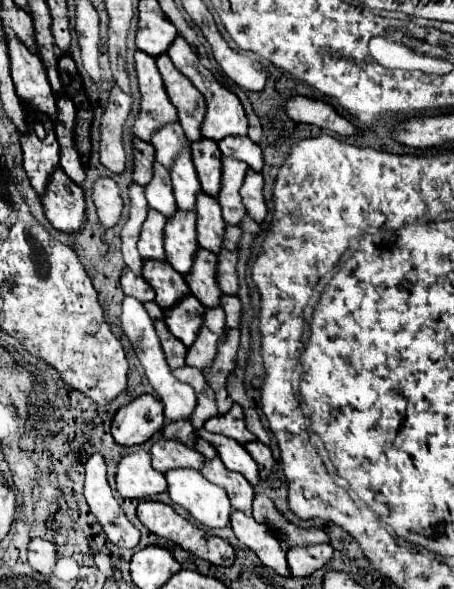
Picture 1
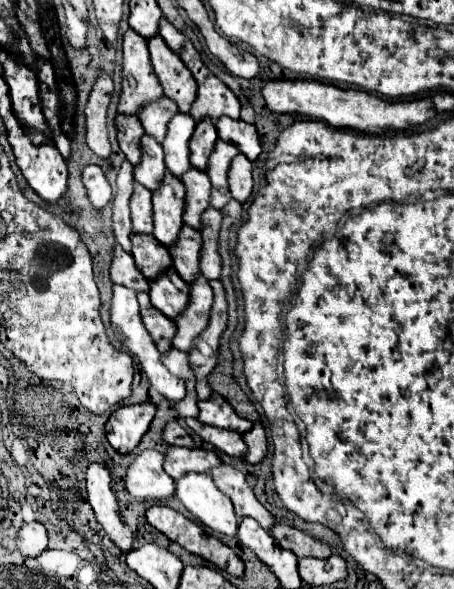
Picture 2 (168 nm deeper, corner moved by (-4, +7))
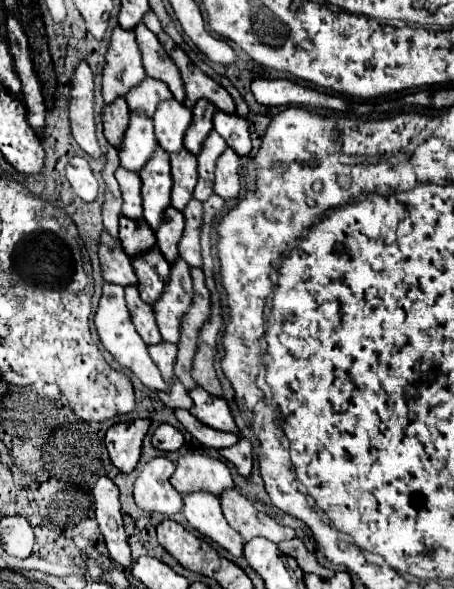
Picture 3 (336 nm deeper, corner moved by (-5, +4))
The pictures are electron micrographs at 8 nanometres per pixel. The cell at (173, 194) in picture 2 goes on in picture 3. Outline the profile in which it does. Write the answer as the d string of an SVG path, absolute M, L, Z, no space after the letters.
M158 145L146 165L140 169L142 179L142 199L144 199L144 219L154 229L160 225L160 215L164 207L170 205L170 159L168 153Z

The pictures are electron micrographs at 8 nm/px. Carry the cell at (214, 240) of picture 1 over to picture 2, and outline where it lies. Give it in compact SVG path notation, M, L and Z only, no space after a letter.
M191 168L187 176L183 176L183 184L187 188L187 212L183 214L185 224L195 230L201 230L201 216L211 206L211 182L205 172L197 172Z

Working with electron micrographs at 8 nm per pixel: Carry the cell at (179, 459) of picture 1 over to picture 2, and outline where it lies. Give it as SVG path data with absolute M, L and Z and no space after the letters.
M167 446L163 468L173 480L177 480L185 472L209 472L215 464L221 464L221 460L213 450Z

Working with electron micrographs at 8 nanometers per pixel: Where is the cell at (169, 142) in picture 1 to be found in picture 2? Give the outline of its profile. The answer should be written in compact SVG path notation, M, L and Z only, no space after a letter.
M169 98L157 100L155 104L147 104L143 112L139 112L139 122L145 128L145 134L153 136L157 142L165 140L167 134L167 124L179 110L175 108L175 102Z

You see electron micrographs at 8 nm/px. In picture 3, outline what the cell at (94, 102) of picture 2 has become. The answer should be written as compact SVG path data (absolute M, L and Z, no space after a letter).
M80 61L70 79L70 125L76 143L90 155L100 157L100 147L96 141L96 125L92 115L94 105L94 77L86 61Z

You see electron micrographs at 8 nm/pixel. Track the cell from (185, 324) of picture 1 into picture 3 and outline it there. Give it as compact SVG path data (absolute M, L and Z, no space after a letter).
M152 247L152 251L144 251L142 255L132 257L132 267L138 277L138 291L140 297L146 303L154 303L164 289L164 283L170 275L168 261L160 255L158 247Z

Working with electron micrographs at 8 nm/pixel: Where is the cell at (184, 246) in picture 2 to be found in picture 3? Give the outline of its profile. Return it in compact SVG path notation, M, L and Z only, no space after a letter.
M172 205L164 211L164 217L156 229L156 245L162 251L162 255L172 263L178 257L178 241L184 231L184 217L180 211L176 211Z

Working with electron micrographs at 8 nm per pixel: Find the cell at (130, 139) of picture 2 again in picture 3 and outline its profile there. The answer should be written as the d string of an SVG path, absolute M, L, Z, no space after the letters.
M118 97L114 103L104 105L104 109L102 109L104 137L114 147L120 145L120 139L128 127L128 119L130 119L130 109L128 109L128 103L124 97Z

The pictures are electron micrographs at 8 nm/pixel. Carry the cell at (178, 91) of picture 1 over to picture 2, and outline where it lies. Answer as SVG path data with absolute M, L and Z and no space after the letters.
M161 36L151 38L149 42L149 54L151 54L151 64L161 80L161 86L165 90L165 96L171 98L177 106L179 112L189 114L191 104L195 102L197 96L197 82L191 72L187 72L187 66L163 44Z

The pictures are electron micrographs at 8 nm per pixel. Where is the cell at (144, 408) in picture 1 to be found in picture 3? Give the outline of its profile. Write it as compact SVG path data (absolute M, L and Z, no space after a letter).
M136 419L126 423L116 423L106 433L106 449L116 469L122 473L132 473L140 459L142 439L150 427L148 419Z

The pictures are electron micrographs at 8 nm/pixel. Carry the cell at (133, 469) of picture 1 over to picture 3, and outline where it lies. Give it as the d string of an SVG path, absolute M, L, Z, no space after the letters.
M166 457L152 459L134 483L134 499L142 511L176 515L182 511L182 495L170 485L174 463Z

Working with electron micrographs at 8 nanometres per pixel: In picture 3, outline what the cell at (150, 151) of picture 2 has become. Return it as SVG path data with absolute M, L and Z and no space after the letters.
M142 111L130 113L128 129L124 131L122 143L118 147L120 165L130 171L140 171L140 167L148 161L152 151L156 149L156 137L152 131L152 119Z

